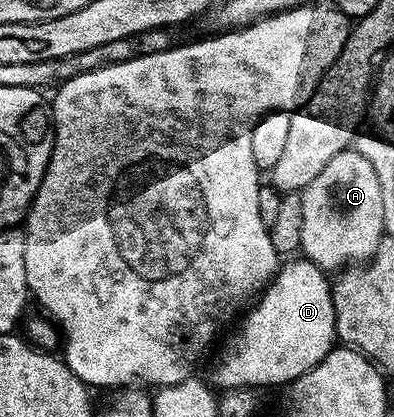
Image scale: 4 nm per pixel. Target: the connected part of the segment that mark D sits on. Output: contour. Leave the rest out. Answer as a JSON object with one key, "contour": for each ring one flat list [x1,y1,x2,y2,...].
{"contour":[[298,260,291,261,288,265,287,262,280,264,267,288,254,302,254,305,256,304,255,310,253,310,253,305,250,312,242,318,242,321,244,320,243,330,233,334,228,339,227,346,220,351,219,362,215,365,216,382,214,381,216,386,218,386,217,384,220,385,220,390,246,389,248,387,260,387,259,385,290,386,292,381,301,375,305,375,313,367,317,367,317,363,321,363,321,359,325,359,325,355,330,353,336,344,335,308,331,298,328,274,319,266,314,265,312,261]]}

